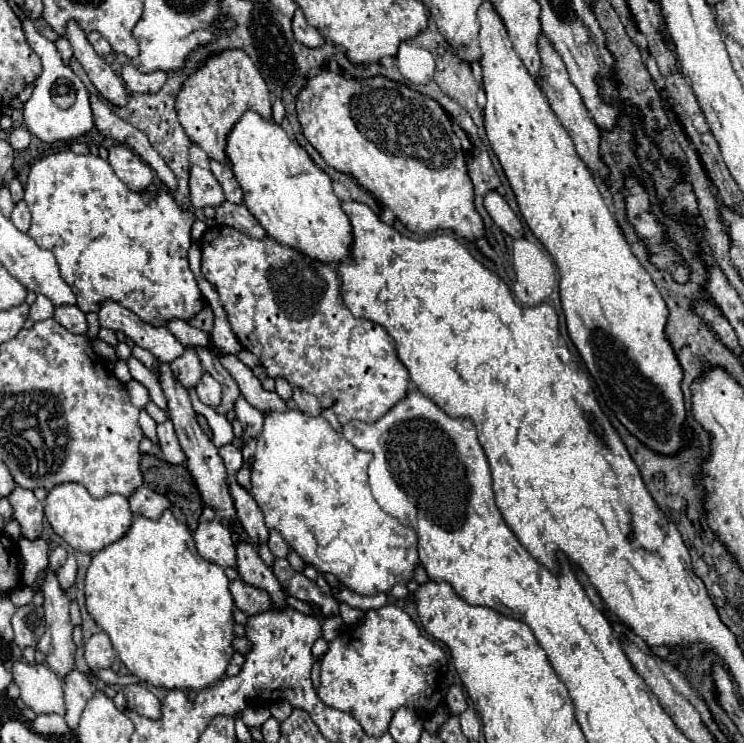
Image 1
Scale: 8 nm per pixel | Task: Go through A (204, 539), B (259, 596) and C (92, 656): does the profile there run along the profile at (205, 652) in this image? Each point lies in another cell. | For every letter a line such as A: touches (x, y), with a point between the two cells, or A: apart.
A: touches (203, 557)
B: touches (230, 594)
C: touches (110, 643)

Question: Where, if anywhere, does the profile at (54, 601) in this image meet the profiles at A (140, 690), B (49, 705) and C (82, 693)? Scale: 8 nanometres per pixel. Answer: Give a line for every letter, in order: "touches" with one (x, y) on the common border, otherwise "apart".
A: apart
B: touches (52, 671)
C: touches (67, 673)

